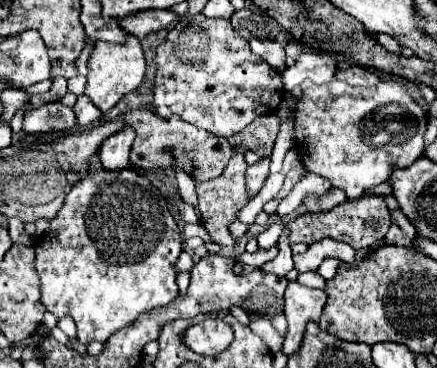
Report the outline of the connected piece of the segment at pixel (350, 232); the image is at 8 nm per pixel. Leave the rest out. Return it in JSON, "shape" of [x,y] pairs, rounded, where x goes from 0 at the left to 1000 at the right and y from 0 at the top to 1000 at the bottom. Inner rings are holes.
{"shape":[[[838,533],[838,538],[819,538],[819,543],[792,543],[751,576],[732,576],[732,582],[700,576],[700,582],[682,587],[677,598],[650,603],[650,625],[664,625],[664,636],[659,636],[664,668],[682,663],[682,658],[719,663],[719,658],[732,658],[737,647],[769,647],[778,658],[801,663],[815,679],[851,674],[865,652],[879,652],[888,614],[892,614],[892,576],[888,576],[874,533]]]}

